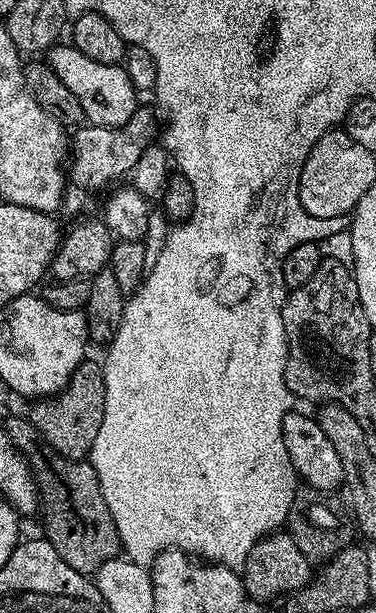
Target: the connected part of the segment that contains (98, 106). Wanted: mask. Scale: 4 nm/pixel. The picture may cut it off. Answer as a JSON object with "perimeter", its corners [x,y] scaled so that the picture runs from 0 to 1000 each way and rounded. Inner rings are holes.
{"perimeter":[[[194,72],[165,73],[146,73],[130,83],[128,106],[213,163],[226,197],[245,206],[330,204],[372,171],[370,148],[356,145],[351,131],[340,131],[332,113],[322,106],[263,104],[258,98],[223,91],[223,85],[213,85]]]}

